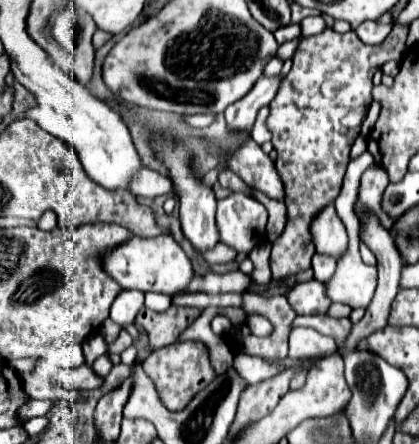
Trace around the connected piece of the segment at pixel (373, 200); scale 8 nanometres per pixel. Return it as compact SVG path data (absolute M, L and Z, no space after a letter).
M370 165L362 175L360 191L358 191L360 201L364 201L364 205L368 205L368 209L376 209L376 215L384 221L386 229L392 227L392 219L384 217L384 213L380 213L380 197L382 197L388 183L390 183L388 173L378 165Z

